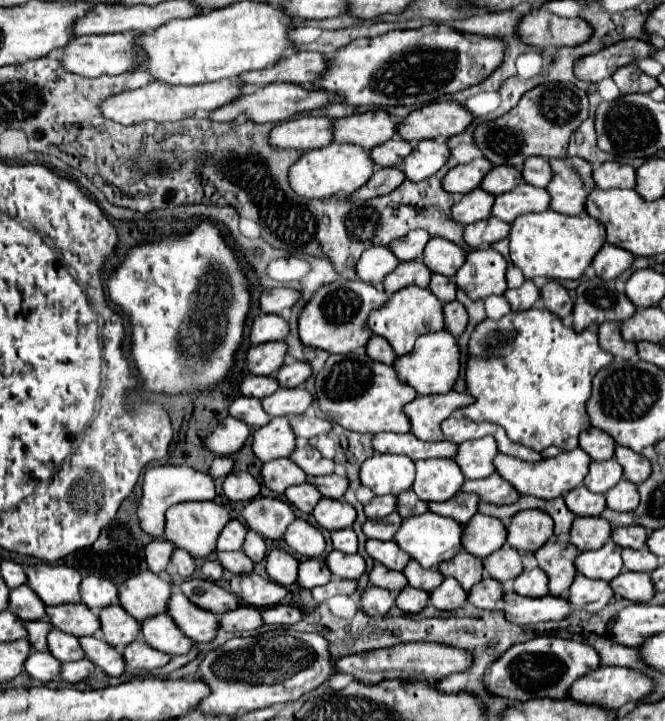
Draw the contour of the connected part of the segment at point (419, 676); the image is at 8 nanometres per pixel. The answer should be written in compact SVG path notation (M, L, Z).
M401 642L391 648L379 648L371 652L361 652L361 654L351 654L341 660L337 660L335 668L339 672L355 676L355 680L365 682L365 684L377 684L381 680L427 680L435 682L441 680L453 672L465 672L473 664L473 654L463 648L455 648L449 644L437 644L437 642Z

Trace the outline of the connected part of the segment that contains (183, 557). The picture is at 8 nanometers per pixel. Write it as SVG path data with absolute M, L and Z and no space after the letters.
M177 548L177 550L173 552L173 558L171 558L171 560L173 560L173 564L177 566L179 576L183 576L183 578L193 576L193 572L195 572L195 558L193 558L189 552Z

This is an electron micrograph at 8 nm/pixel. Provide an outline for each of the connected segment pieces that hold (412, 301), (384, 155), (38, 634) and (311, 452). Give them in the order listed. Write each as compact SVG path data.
M405 286L403 290L395 292L385 306L381 306L379 310L375 310L369 316L369 328L373 330L373 334L383 336L385 340L389 340L389 344L393 346L393 350L397 352L397 356L403 356L407 352L413 350L415 340L421 334L429 334L429 332L439 332L445 328L445 316L443 316L443 302L433 296L433 292L429 292L429 288L421 288L421 286Z
M391 138L385 144L373 148L371 156L373 156L373 162L379 166L401 166L409 152L413 152L413 146L409 142Z
M39 620L39 622L27 622L25 624L25 628L27 628L27 632L29 632L29 642L31 642L31 646L35 648L35 650L39 650L39 652L45 652L47 650L47 634L51 632L51 622L43 622L43 620Z
M309 444L297 446L297 450L291 454L293 462L305 470L307 476L327 476L333 474L335 462L329 458L323 458L317 448L311 448Z

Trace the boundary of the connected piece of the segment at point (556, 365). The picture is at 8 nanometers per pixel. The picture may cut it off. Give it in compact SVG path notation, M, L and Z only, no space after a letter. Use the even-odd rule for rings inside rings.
M537 308L511 312L501 320L483 320L469 338L467 354L467 392L475 402L461 408L461 414L475 422L499 424L511 440L537 452L543 452L549 446L557 446L561 450L573 450L579 446L579 434L591 426L587 414L591 382L595 374L613 360L613 356L599 346L597 328L575 332L571 326L565 326L559 316L553 316L553 312Z

